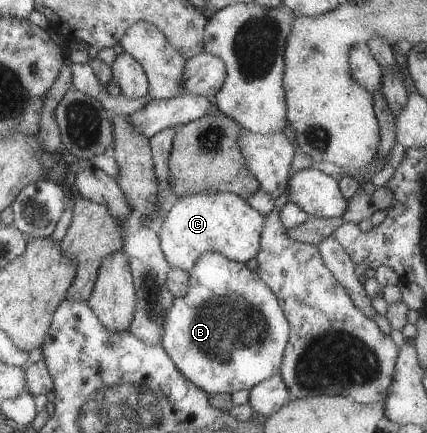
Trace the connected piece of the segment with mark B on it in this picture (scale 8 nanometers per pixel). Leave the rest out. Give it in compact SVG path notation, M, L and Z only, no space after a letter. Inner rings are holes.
M218 252L201 254L188 273L187 293L174 298L163 318L161 345L178 371L208 395L251 390L261 381L278 374L290 328L276 294L262 281L260 274Z

